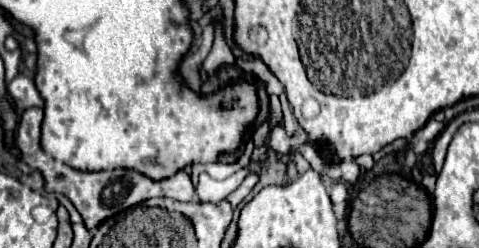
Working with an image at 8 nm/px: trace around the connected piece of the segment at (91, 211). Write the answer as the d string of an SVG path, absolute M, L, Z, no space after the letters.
M28 108L22 114L22 122L18 126L18 138L16 138L16 146L20 150L20 156L28 166L32 166L32 168L36 168L44 174L46 192L64 194L64 196L70 198L70 202L76 206L76 210L84 218L84 224L90 232L98 226L98 220L106 220L106 216L114 216L114 214L118 214L118 212L122 212L122 210L126 210L134 204L140 204L148 198L154 198L154 196L168 196L168 198L174 198L174 200L180 200L180 202L192 200L194 184L184 170L178 170L174 176L164 178L164 180L150 180L142 172L130 170L130 168L82 172L82 170L72 168L72 166L66 166L62 162L56 162L40 146L42 120L44 120L44 110L42 108Z

